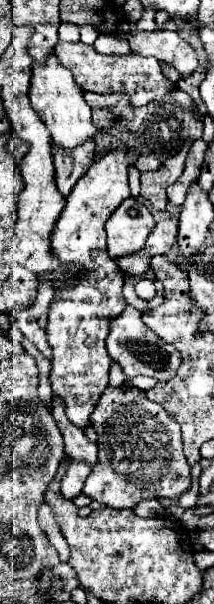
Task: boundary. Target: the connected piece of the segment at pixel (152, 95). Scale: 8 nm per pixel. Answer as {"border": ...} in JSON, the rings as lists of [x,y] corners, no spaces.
{"border":[[[58,43],[54,51],[62,61],[62,65],[72,71],[76,83],[84,91],[92,91],[100,95],[110,95],[110,93],[128,95],[134,107],[142,107],[152,101],[158,101],[160,97],[164,97],[168,91],[174,89],[174,85],[162,75],[160,61],[154,57],[140,57],[136,53],[126,57],[100,55],[94,51],[92,45],[84,45],[84,43]]]}

